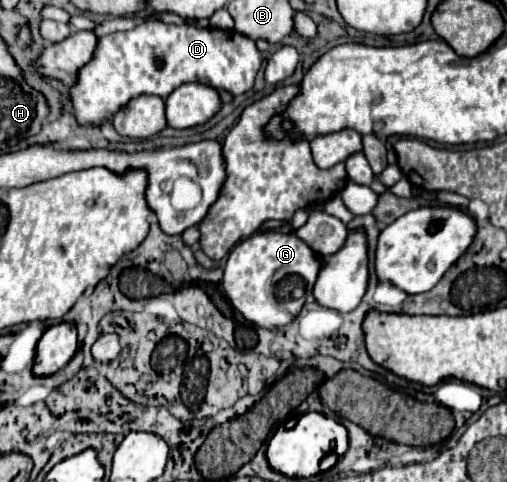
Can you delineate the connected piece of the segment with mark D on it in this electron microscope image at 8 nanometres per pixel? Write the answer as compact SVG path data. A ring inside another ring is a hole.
M147 20L133 30L99 38L95 58L79 70L77 84L71 88L73 112L81 124L101 124L131 98L141 94L167 98L171 90L185 82L201 82L239 96L253 86L261 64L255 42L235 30Z

